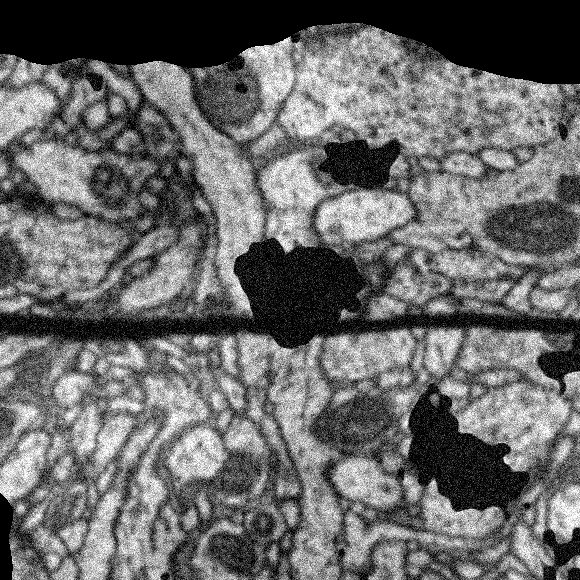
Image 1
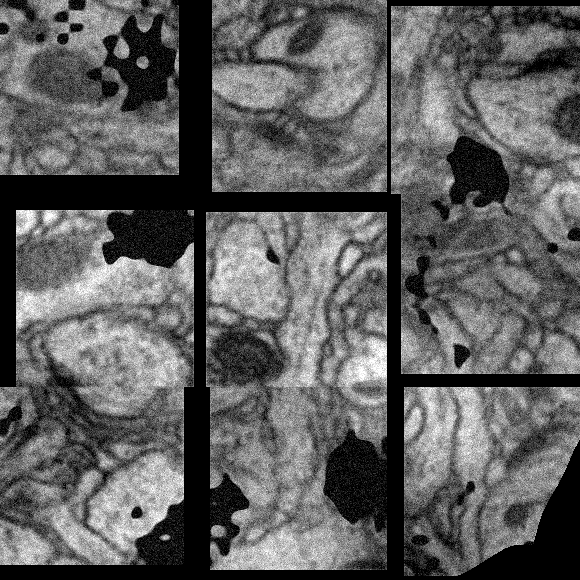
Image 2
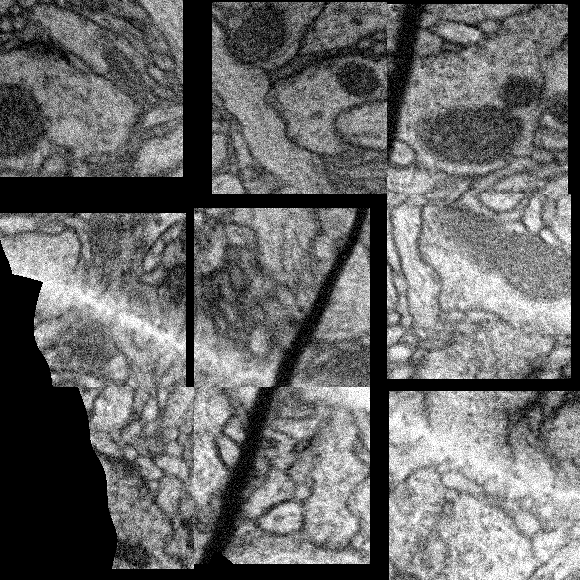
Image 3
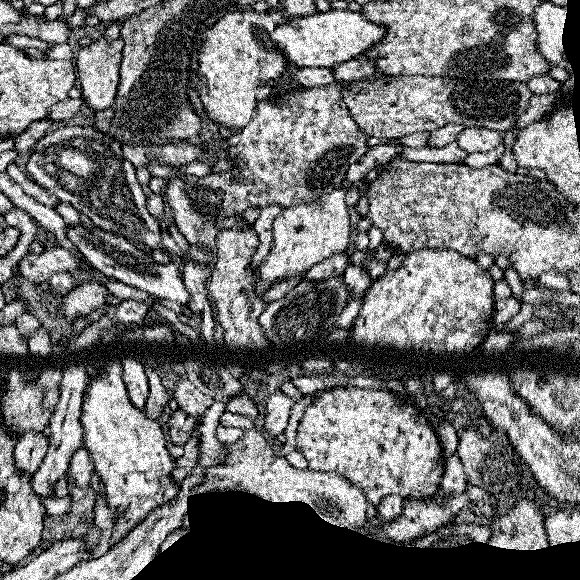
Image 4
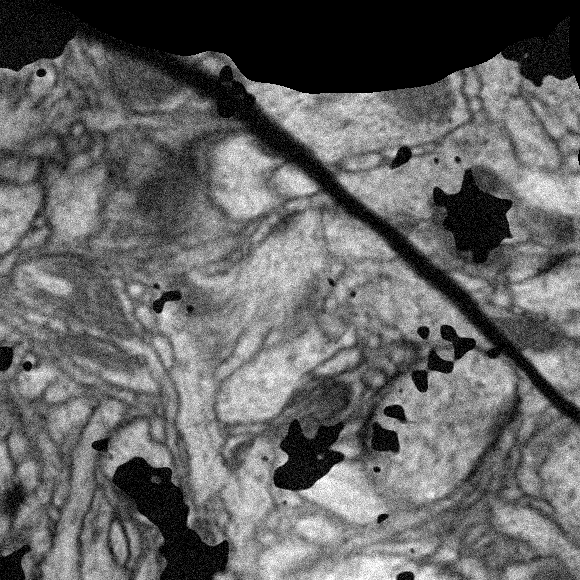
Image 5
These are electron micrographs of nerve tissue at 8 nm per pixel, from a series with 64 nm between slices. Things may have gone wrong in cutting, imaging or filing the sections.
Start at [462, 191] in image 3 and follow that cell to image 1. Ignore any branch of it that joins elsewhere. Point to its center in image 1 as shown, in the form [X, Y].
[488, 292]

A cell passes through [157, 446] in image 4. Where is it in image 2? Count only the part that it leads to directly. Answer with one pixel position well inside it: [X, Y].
[429, 467]

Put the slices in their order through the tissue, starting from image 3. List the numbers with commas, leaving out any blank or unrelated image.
3, 1, 2, 5, 4

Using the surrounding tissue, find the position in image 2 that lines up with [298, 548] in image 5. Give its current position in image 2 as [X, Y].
[242, 451]

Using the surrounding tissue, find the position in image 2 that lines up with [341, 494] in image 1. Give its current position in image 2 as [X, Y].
[267, 393]

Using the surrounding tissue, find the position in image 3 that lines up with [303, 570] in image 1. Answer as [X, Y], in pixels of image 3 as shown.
[321, 480]

